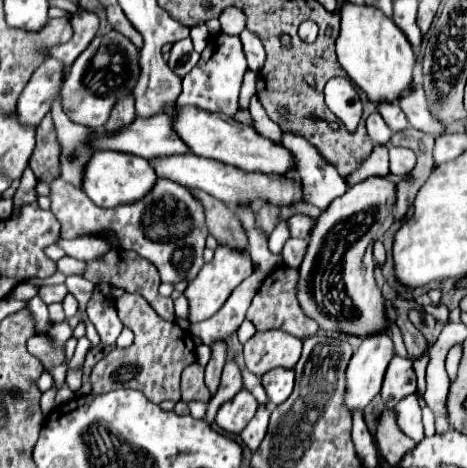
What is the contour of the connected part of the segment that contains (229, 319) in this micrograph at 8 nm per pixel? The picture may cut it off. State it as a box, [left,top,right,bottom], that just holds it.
[190,271,264,345]

